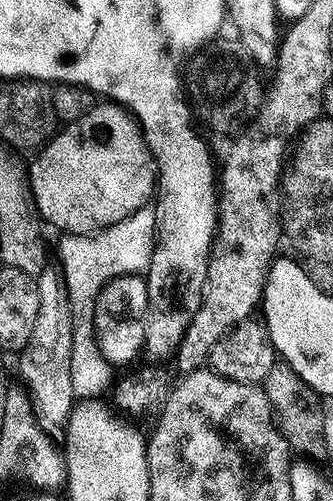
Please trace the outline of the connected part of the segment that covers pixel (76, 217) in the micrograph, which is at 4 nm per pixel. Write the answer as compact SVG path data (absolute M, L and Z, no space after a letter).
M111 101L97 102L86 117L78 117L78 121L61 126L39 148L38 154L40 156L26 167L28 186L41 220L45 224L53 223L60 233L91 235L103 227L129 219L138 209L149 206L158 187L158 172L152 152L148 150L135 115Z

